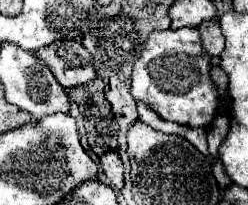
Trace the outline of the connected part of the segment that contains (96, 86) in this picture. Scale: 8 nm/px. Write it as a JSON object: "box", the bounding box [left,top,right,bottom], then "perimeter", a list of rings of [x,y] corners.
{"box":[68,79,118,155],"perimeter":[[[94,79],[82,87],[70,89],[68,97],[72,99],[72,103],[78,105],[86,121],[84,125],[86,125],[90,149],[96,155],[116,151],[118,149],[118,125],[104,97],[104,83],[100,79]]]}

